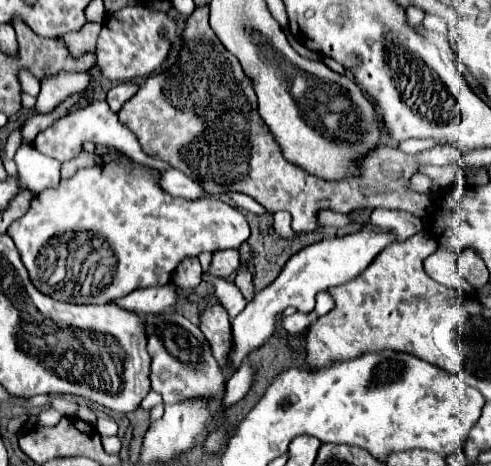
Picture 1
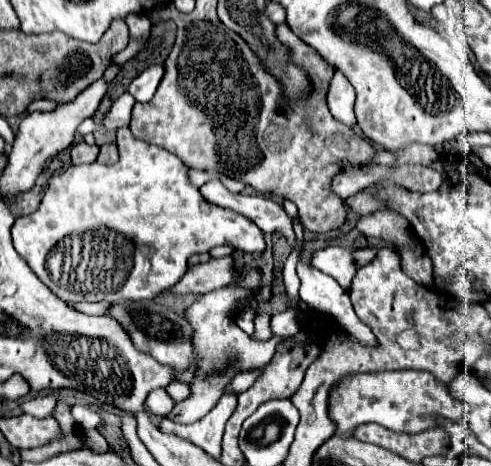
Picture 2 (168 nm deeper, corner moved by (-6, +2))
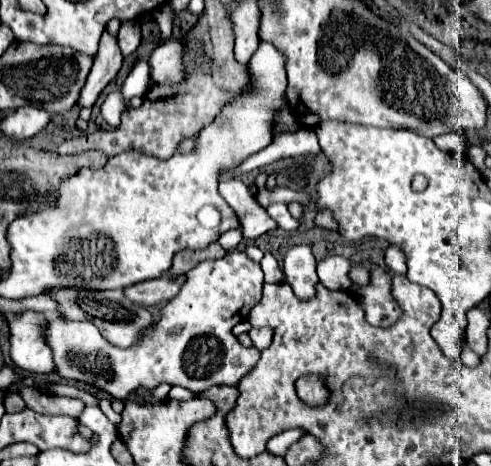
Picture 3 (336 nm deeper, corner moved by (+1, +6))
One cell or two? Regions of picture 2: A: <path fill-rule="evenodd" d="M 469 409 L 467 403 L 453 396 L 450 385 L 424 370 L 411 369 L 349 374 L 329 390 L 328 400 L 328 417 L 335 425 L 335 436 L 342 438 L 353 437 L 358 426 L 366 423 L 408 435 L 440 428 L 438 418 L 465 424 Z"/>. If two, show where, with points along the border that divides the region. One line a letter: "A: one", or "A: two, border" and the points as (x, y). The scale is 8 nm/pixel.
A: one

